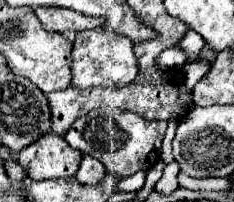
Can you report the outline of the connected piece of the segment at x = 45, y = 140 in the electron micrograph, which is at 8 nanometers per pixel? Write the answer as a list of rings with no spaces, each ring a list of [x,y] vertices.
[[[49,134],[19,152],[19,164],[31,180],[75,176],[81,164],[81,152],[71,148],[63,136]]]

